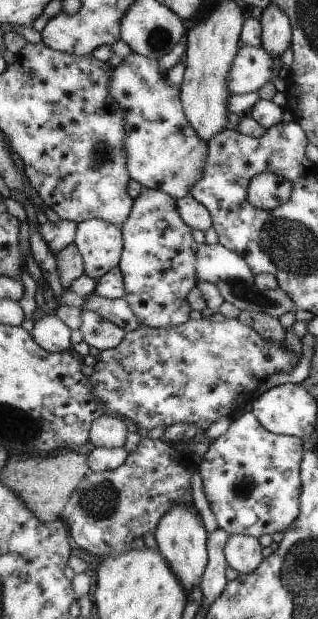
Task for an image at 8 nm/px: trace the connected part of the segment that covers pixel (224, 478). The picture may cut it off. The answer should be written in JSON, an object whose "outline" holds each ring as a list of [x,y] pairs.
{"outline":[[[252,410],[232,416],[226,433],[212,441],[200,461],[204,493],[220,529],[257,538],[289,529],[301,505],[302,444],[302,438],[268,431]]]}

